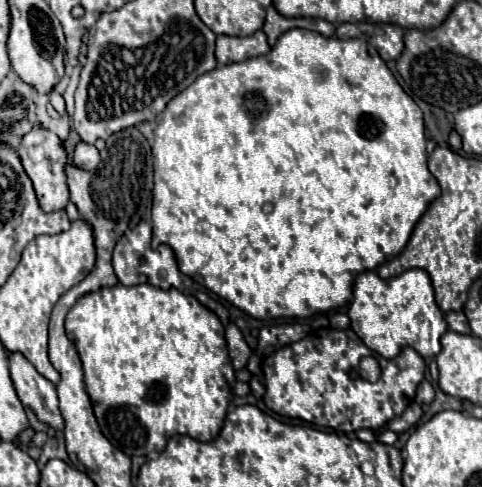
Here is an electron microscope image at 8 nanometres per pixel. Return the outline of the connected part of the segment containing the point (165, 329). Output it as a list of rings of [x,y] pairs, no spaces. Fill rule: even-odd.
[[[150,283],[132,285],[132,287],[114,285],[114,287],[100,289],[96,293],[88,293],[84,297],[80,297],[76,301],[76,305],[68,311],[68,317],[66,317],[66,333],[72,339],[72,343],[76,345],[76,351],[80,355],[80,359],[82,359],[86,391],[88,391],[88,395],[92,399],[96,421],[98,421],[104,437],[116,449],[120,449],[122,453],[134,457],[134,455],[148,455],[152,451],[158,451],[160,453],[164,449],[168,437],[172,437],[176,433],[196,437],[198,441],[212,441],[212,439],[218,437],[218,433],[222,429],[222,423],[224,423],[224,417],[226,417],[226,409],[228,409],[232,391],[234,391],[236,373],[234,373],[234,367],[232,367],[232,361],[230,361],[230,355],[228,355],[228,345],[226,345],[226,339],[224,339],[224,325],[220,323],[220,319],[216,317],[216,313],[212,313],[210,309],[206,309],[204,305],[200,305],[196,297],[184,295],[184,293],[180,293],[174,287],[168,289],[168,291],[164,291],[164,289],[158,289],[158,287],[150,285]]]

